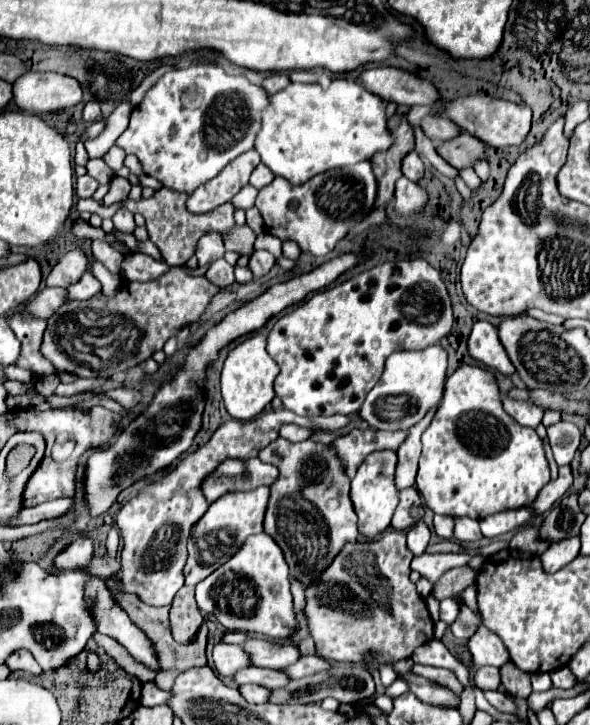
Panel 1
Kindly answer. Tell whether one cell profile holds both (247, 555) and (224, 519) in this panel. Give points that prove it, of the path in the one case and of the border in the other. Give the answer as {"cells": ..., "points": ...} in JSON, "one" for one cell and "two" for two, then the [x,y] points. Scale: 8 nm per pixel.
{"cells":"two","points":[[195,587],[204,578],[207,578],[212,572],[220,568],[222,564],[230,560],[251,535],[256,535],[263,531]]}

